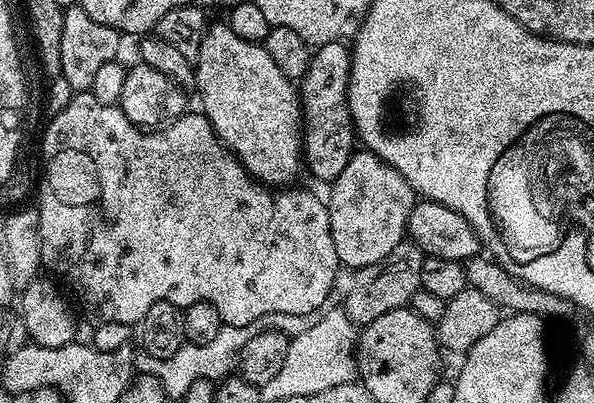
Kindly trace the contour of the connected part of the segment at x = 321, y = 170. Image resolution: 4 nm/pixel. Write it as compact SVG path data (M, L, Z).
M338 40L318 46L309 63L309 71L301 82L301 117L305 122L301 145L305 150L305 165L311 168L313 176L320 177L324 183L335 181L337 175L345 171L345 163L349 163L357 149L357 134L347 102L352 50L348 46L346 49L343 44L342 40Z

